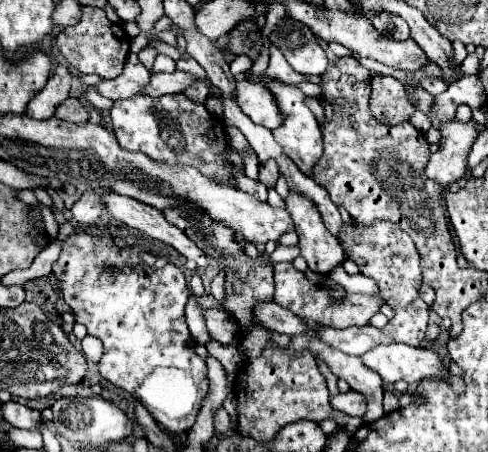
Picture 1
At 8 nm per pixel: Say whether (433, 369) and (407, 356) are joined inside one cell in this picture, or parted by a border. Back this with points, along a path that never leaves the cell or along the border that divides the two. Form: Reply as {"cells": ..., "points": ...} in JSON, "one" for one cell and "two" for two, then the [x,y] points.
{"cells":"one","points":[[418,366]]}

